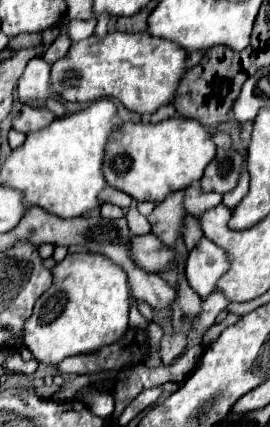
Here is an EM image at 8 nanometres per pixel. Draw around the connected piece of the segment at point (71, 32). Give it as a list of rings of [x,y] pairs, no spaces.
[[[69,18],[69,22],[63,24],[63,28],[65,28],[67,36],[71,38],[71,42],[79,42],[79,40],[89,38],[93,34],[95,24],[97,24],[95,18],[93,20],[75,20],[75,18]]]

